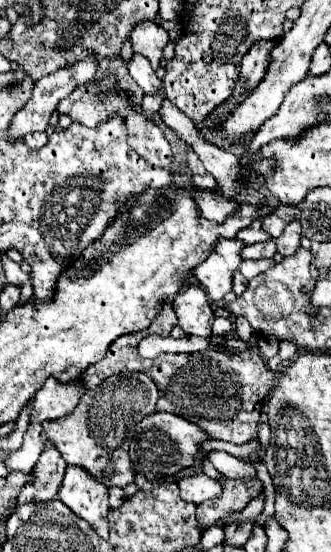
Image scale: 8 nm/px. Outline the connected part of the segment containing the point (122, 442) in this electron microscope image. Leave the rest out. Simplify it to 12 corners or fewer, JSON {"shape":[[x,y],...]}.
{"shape":[[142,372],[106,378],[44,422],[66,464],[106,486],[134,480],[128,440],[154,412]]}

